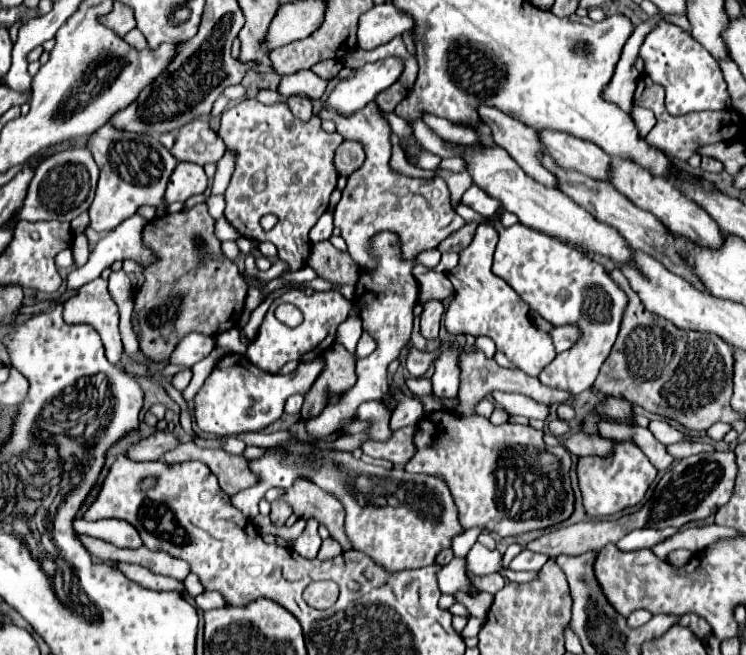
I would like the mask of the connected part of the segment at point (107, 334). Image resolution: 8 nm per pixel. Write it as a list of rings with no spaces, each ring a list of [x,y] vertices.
[[[95,279],[79,287],[75,295],[63,303],[63,319],[65,323],[93,325],[101,335],[107,359],[111,363],[121,361],[123,343],[119,337],[119,311],[107,291],[105,279]]]

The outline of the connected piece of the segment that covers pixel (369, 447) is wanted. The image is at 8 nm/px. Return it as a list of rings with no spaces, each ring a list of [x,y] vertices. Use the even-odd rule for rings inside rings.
[[[417,425],[401,427],[395,431],[387,441],[367,441],[363,443],[363,453],[373,458],[384,459],[391,463],[407,463],[413,455],[413,435],[417,431]]]

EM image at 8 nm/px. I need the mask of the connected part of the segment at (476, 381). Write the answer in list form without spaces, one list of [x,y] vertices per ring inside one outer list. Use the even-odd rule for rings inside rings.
[[[459,349],[459,369],[460,373],[460,387],[459,387],[459,405],[455,409],[457,415],[473,415],[475,407],[479,401],[491,397],[493,391],[507,391],[507,393],[533,393],[533,399],[545,405],[555,405],[555,403],[563,403],[567,401],[571,395],[567,391],[561,389],[551,389],[547,385],[543,385],[537,377],[529,377],[523,371],[513,371],[513,369],[503,369],[499,367],[493,359],[487,359],[483,351],[471,351],[465,353],[463,349]]]

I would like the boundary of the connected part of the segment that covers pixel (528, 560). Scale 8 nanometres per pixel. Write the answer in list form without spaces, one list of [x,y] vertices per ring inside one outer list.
[[[523,549],[523,551],[511,561],[509,569],[513,569],[513,571],[539,571],[547,559],[549,559],[549,557],[545,557],[545,555],[541,555],[541,553],[533,553],[533,551]]]

